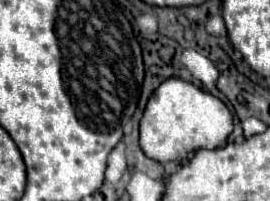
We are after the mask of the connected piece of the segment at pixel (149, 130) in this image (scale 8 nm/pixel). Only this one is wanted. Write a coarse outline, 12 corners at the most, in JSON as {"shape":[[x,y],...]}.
{"shape":[[169,78],[139,124],[147,158],[185,162],[233,132],[229,108]]}

